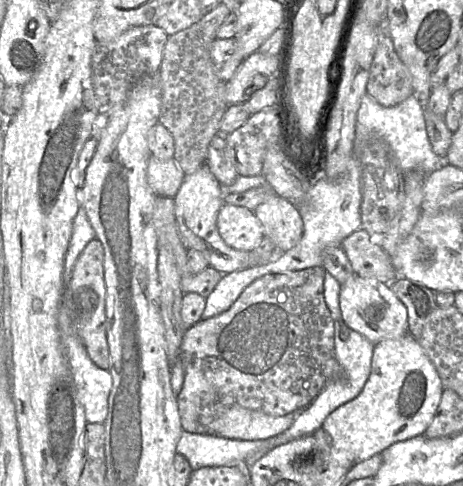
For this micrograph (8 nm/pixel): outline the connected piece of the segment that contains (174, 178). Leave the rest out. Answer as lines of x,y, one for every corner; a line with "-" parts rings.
154,155
150,156
147,182
157,195
175,197
185,176
173,158
160,160

